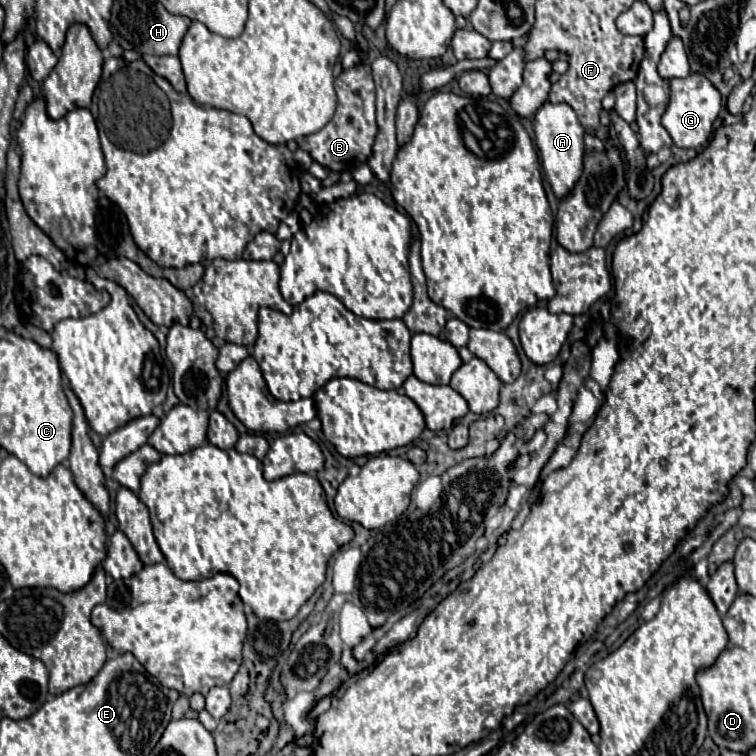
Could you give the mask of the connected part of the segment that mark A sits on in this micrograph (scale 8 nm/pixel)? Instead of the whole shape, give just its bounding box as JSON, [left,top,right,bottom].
[534,102,584,200]

